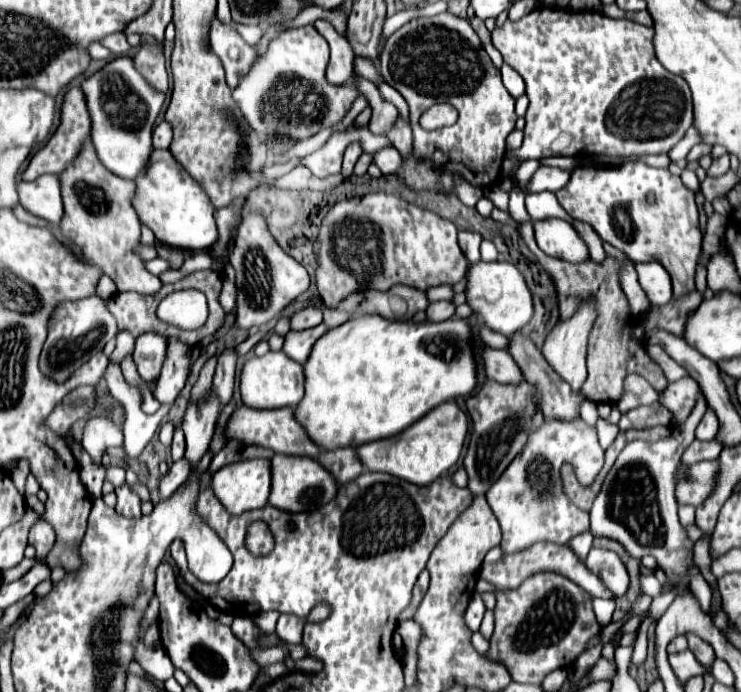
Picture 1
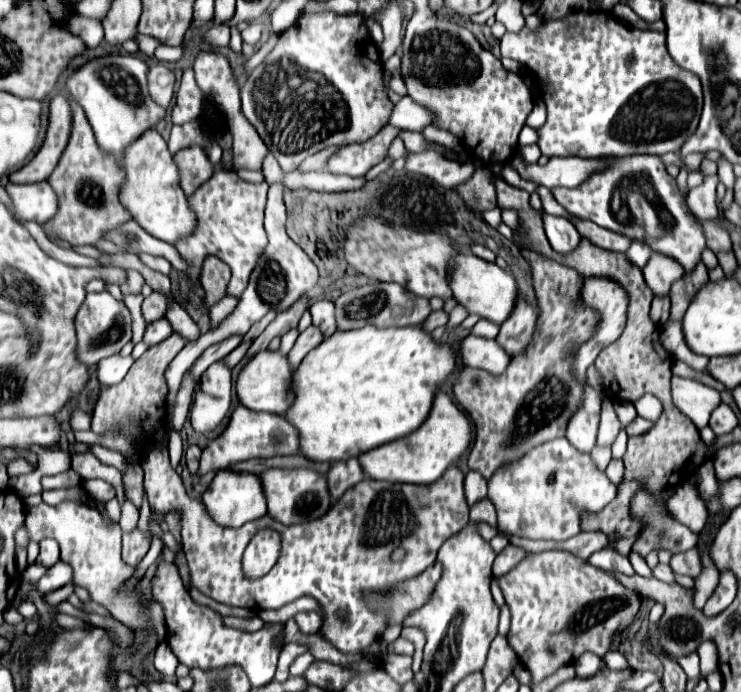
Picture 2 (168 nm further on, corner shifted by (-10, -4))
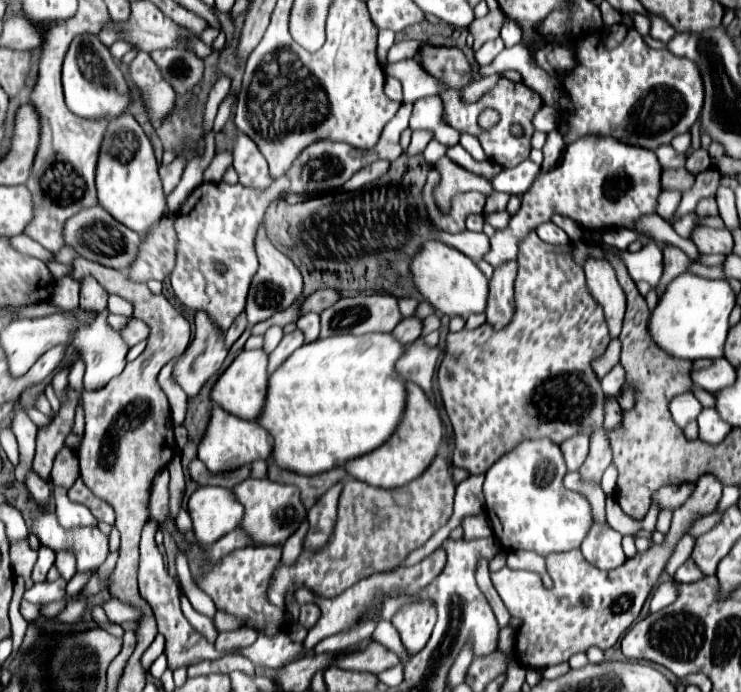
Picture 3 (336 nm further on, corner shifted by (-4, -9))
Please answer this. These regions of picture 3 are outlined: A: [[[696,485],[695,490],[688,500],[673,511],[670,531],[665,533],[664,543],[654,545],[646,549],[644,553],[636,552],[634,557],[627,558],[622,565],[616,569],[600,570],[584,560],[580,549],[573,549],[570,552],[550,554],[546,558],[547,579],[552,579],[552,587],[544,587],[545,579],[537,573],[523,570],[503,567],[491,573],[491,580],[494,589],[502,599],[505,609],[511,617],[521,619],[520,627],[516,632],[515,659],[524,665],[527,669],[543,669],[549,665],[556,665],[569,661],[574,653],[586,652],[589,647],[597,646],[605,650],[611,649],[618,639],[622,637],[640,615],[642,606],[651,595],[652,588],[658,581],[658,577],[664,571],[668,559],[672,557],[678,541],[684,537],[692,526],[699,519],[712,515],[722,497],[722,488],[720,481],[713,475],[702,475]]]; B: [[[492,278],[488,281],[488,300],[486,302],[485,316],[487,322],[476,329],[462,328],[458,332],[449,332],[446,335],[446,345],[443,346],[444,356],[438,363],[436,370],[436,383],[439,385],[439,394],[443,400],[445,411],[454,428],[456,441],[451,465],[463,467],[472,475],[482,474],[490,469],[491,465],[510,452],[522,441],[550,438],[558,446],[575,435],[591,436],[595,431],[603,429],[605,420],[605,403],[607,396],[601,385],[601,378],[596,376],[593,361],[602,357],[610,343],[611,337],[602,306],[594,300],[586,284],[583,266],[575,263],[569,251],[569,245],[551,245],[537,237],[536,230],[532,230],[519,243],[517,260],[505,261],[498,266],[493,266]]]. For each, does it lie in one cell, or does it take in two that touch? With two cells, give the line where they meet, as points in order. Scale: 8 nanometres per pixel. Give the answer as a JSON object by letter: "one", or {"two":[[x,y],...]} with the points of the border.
{"A":"one","B":{"two":[[517,260],[512,285],[512,314],[500,328],[487,322]]}}

